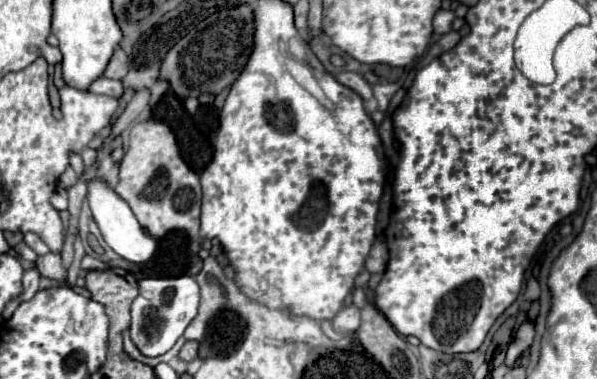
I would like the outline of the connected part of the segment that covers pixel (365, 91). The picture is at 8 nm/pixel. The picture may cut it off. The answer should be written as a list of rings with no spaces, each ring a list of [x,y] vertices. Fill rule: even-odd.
[[[341,71],[335,75],[337,81],[349,89],[353,89],[355,93],[359,93],[363,99],[371,99],[373,97],[373,89],[371,85],[359,75],[359,73],[351,73],[351,71]]]

